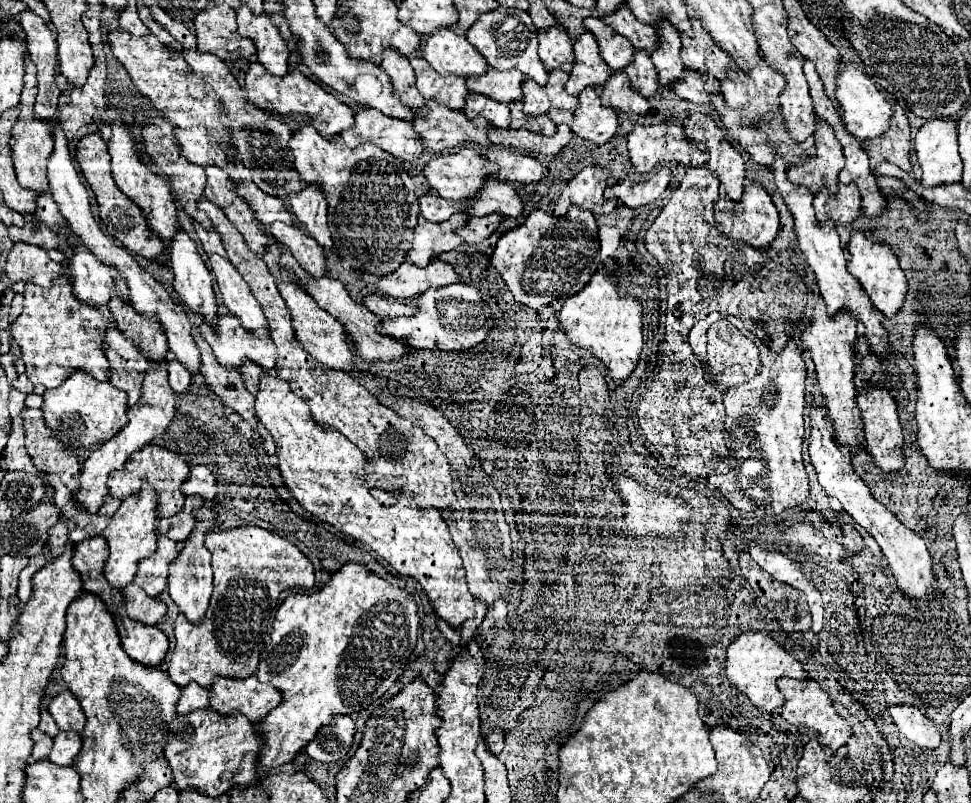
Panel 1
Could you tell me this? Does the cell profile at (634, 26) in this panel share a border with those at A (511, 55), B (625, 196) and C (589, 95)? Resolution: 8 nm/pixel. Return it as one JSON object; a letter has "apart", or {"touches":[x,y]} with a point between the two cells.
{"A":"apart","B":"apart","C":"apart"}

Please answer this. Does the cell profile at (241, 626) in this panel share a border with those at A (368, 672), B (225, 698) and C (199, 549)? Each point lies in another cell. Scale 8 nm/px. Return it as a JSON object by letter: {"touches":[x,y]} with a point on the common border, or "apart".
{"A":{"touches":[267,639]},"B":{"touches":[230,677]},"C":{"touches":[212,581]}}

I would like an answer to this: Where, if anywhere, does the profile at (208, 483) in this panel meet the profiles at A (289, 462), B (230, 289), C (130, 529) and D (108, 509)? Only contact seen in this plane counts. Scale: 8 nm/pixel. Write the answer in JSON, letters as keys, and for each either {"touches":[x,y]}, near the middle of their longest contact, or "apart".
{"A":"apart","B":"apart","C":"apart","D":"apart"}

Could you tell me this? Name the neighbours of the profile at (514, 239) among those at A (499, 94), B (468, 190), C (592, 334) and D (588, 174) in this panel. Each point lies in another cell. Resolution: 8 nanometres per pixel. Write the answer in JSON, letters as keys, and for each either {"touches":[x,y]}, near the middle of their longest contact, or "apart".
{"A":"apart","B":"apart","C":{"touches":[585,285]},"D":{"touches":[589,210]}}

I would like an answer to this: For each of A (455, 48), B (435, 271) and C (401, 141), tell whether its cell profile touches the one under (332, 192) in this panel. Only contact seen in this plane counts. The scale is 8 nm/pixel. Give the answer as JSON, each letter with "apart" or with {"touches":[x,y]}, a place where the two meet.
{"A":"apart","B":{"touches":[392,271]},"C":{"touches":[372,143]}}

